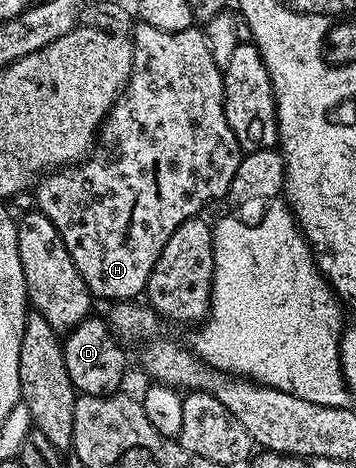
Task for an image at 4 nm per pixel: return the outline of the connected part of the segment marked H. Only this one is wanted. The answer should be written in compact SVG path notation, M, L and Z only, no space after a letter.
M137 22L130 32L130 38L132 40L130 77L120 96L116 99L116 104L100 124L98 142L93 146L90 154L80 162L45 174L34 187L34 192L36 191L35 206L43 215L50 217L54 229L58 229L78 273L82 273L82 281L86 281L88 292L96 301L100 301L100 299L132 301L145 294L148 278L154 269L154 261L158 261L166 241L170 241L170 233L174 233L174 229L178 229L178 225L182 225L182 221L197 218L203 212L200 210L207 203L212 203L215 199L220 198L223 200L227 196L228 190L232 188L234 173L238 173L242 154L238 141L226 121L224 76L221 68L216 66L214 57L210 57L210 45L206 41L203 30L199 26L193 25L178 33L166 33L166 29L154 29L154 25Z

